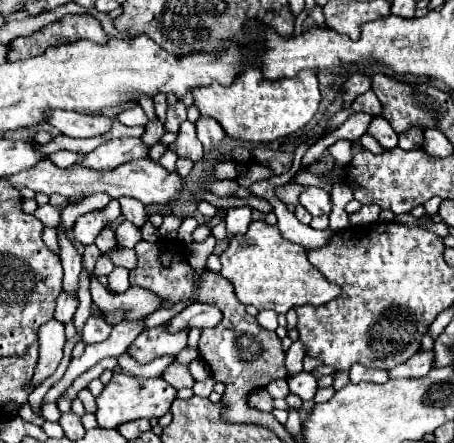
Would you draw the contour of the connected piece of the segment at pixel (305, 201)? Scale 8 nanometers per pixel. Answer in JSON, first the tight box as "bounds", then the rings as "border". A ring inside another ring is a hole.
{"bounds":[299,186,329,216],"border":[[[305,186],[305,190],[299,196],[299,204],[309,210],[311,216],[329,214],[329,192],[317,186]]]}

